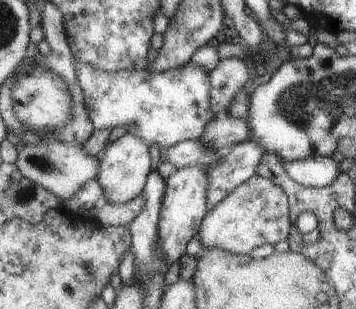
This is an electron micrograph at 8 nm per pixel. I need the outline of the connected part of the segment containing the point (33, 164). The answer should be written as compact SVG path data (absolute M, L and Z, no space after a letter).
M56 136L48 138L46 143L38 144L38 146L20 147L17 165L24 176L65 199L79 193L79 190L87 185L89 180L96 179L101 171L100 160L85 150L85 143L68 144L59 141Z

